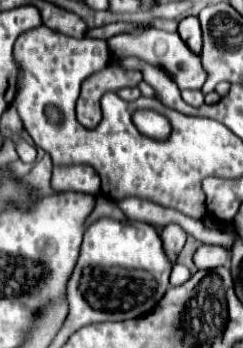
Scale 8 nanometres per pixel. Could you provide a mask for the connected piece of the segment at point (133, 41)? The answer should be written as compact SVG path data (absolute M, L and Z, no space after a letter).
M147 28L143 30L143 34L117 34L111 36L107 40L107 48L115 58L143 58L145 62L151 62L153 66L163 66L163 70L167 70L167 74L171 74L171 78L175 78L177 86L181 90L201 90L207 74L201 68L201 60L197 54L193 54L185 42L181 40L179 34L169 34L157 28Z

